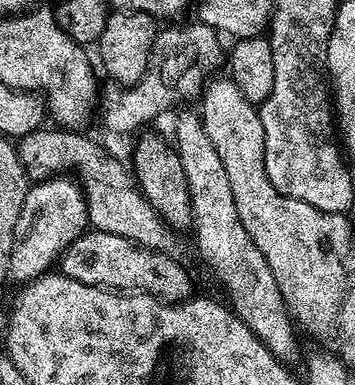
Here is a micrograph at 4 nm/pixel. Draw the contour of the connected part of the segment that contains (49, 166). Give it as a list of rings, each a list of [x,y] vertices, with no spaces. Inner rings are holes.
[[[42,128],[24,134],[16,143],[17,155],[30,179],[55,178],[72,172],[85,191],[89,225],[92,229],[123,236],[144,250],[172,255],[178,235],[141,195],[130,167],[126,163],[124,166],[115,155],[108,154],[99,143],[92,142],[87,135],[81,134],[85,132],[74,132],[69,128],[53,129],[57,130]]]

